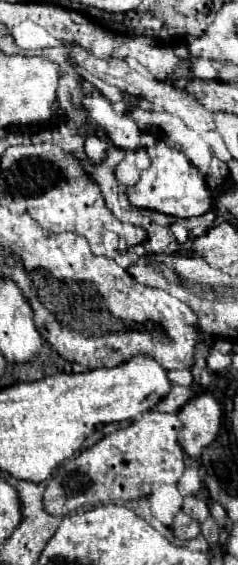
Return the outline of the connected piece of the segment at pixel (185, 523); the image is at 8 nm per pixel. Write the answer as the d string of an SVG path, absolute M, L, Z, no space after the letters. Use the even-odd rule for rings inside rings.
M179 512L173 520L173 526L171 526L175 538L179 540L191 540L193 536L199 534L199 524L185 512Z

